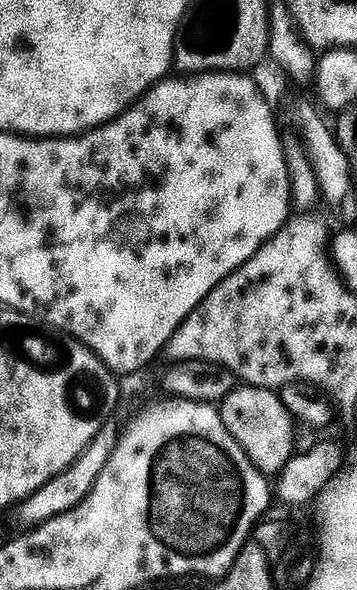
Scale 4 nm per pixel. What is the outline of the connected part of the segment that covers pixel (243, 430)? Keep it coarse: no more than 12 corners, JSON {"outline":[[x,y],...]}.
{"outline":[[244,384],[218,409],[261,474],[279,475],[298,441],[277,391]]}

